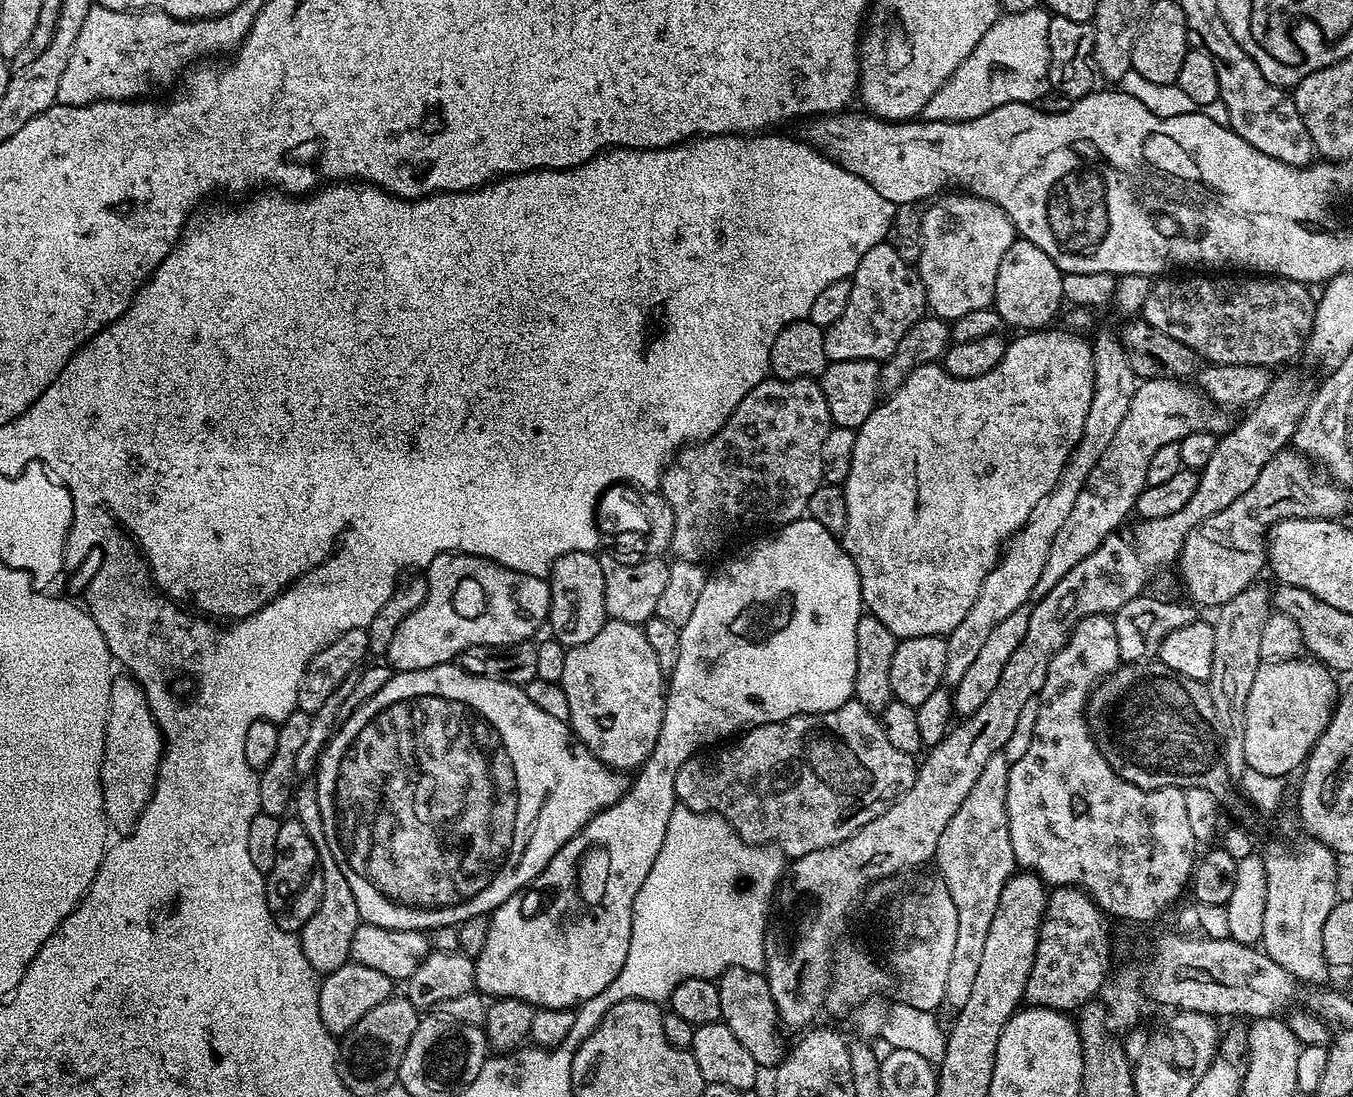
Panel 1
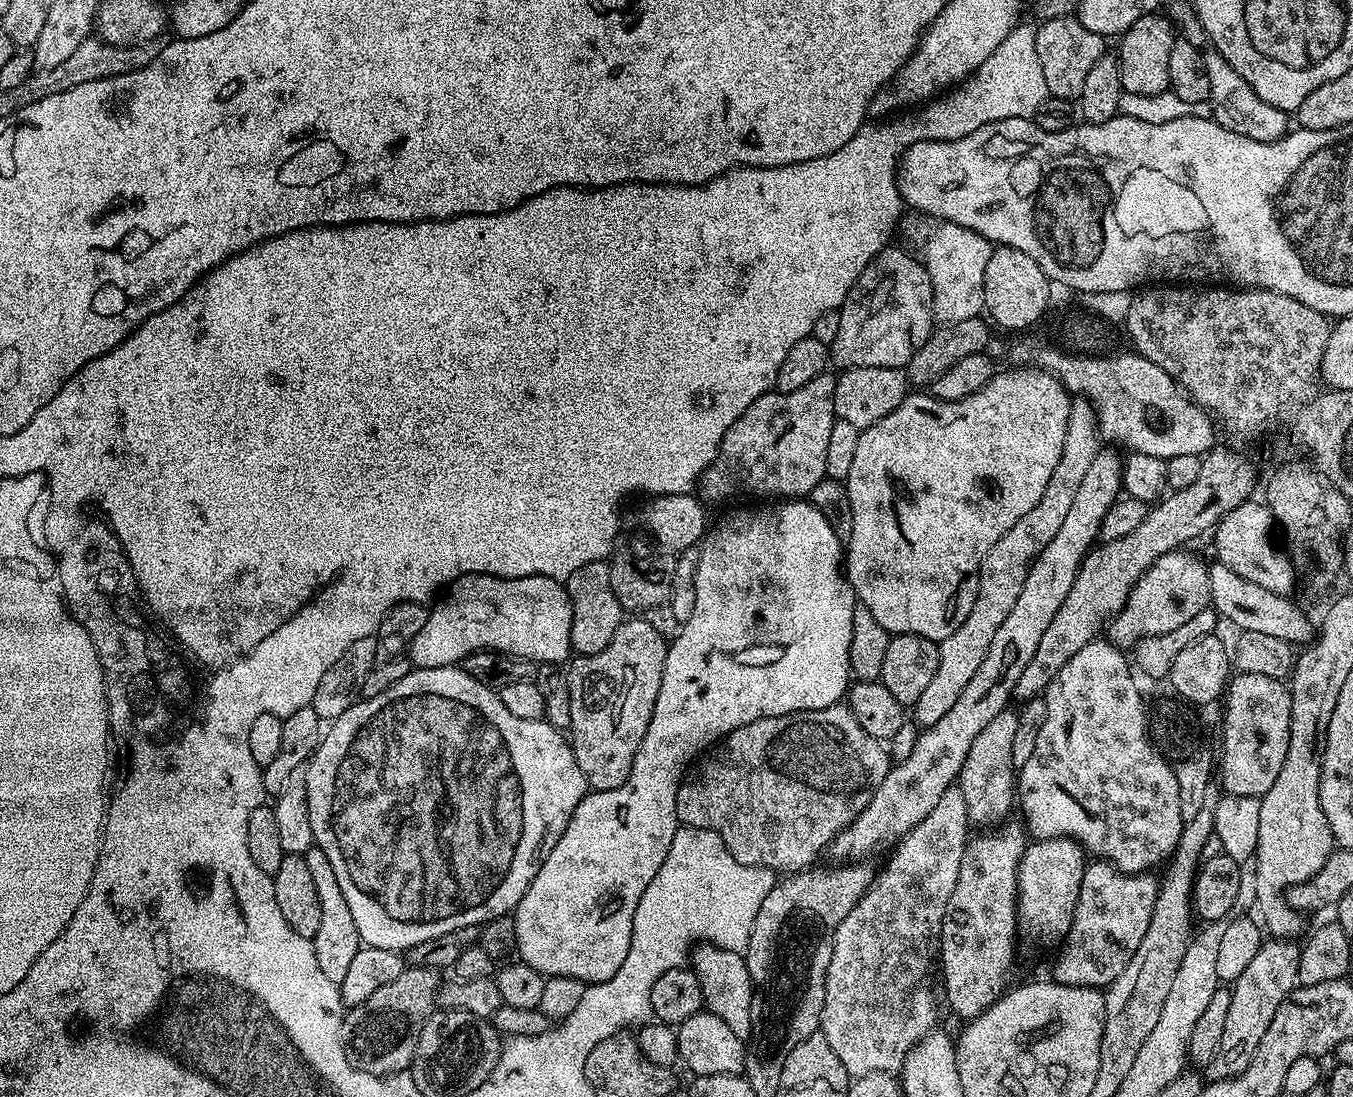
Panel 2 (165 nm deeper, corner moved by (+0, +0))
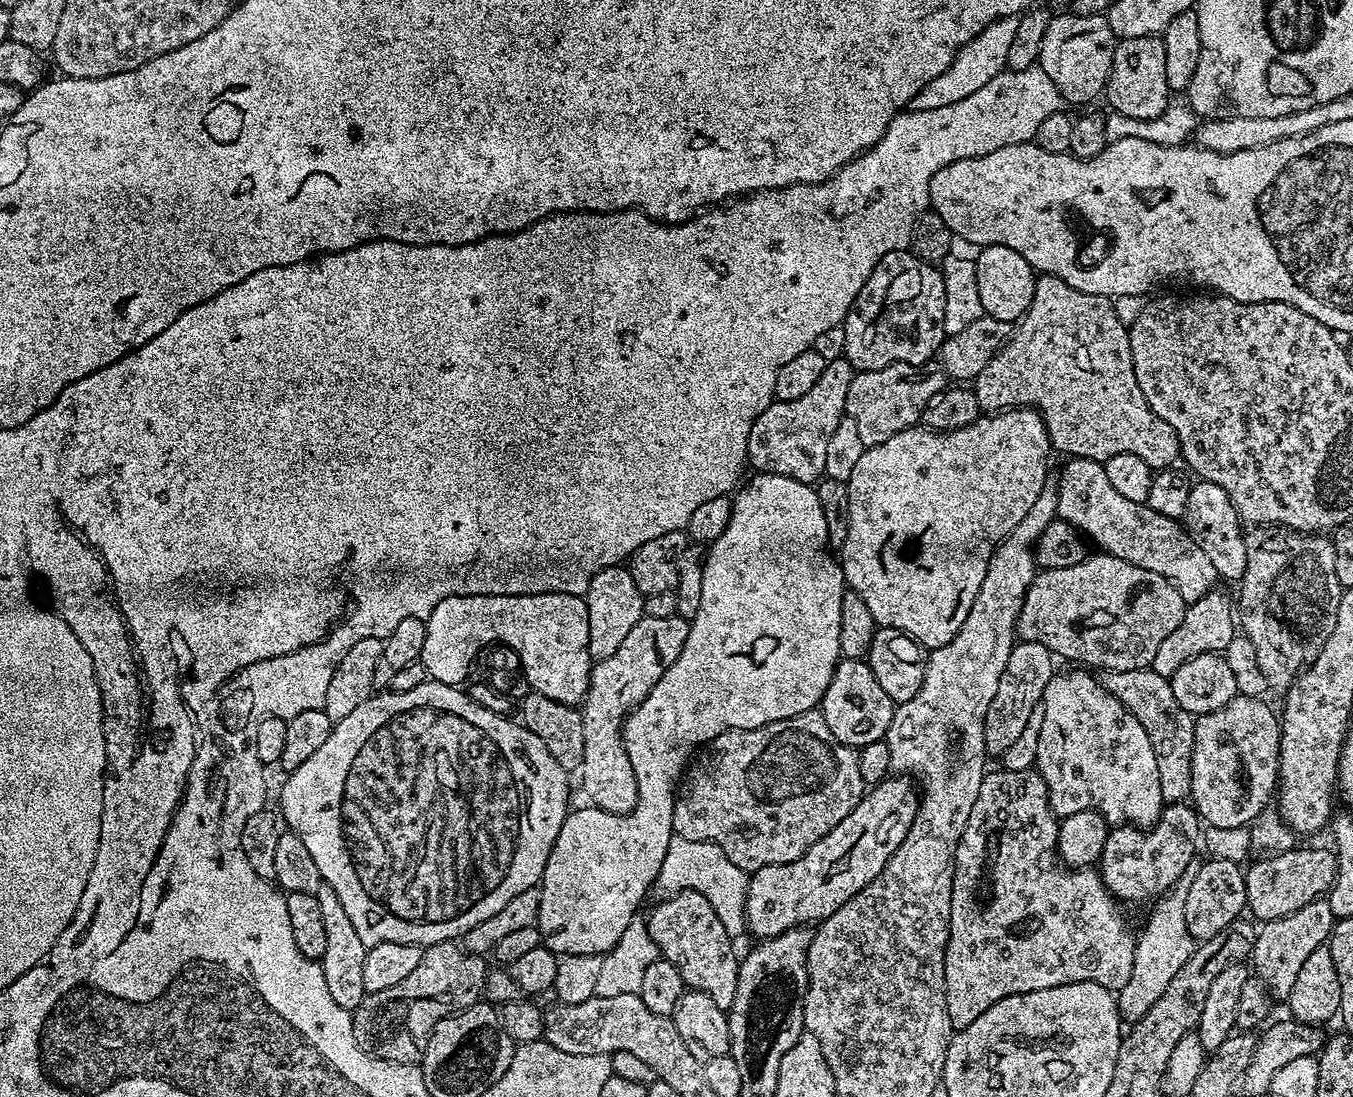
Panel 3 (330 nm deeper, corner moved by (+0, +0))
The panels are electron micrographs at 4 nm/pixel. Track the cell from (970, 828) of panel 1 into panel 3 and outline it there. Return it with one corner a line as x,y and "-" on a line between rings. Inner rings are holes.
1020,642
1013,647
1006,670
1002,670
1002,678
998,678
998,691
990,701
990,710
986,710
984,750
989,757
1003,757
1022,730
1026,730
1026,722
1030,722
1030,714
1043,701
1046,686
1054,674
1052,663
1052,651
1038,642

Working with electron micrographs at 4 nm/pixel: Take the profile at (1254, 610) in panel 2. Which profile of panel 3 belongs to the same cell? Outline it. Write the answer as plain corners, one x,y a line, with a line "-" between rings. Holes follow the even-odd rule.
1078,456
1067,463
1060,472
1060,480
1055,481
1059,519
1076,528
1093,545
1096,543
1101,553
1142,566
1142,570
1162,574
1185,605
1193,604
1217,587
1218,577
1209,556
1200,549
1198,542
1194,542
1194,538
1190,538
1180,520
1166,518
1150,510
1147,504
1130,502
1130,498
1118,494
1110,478
1106,478
1101,461

